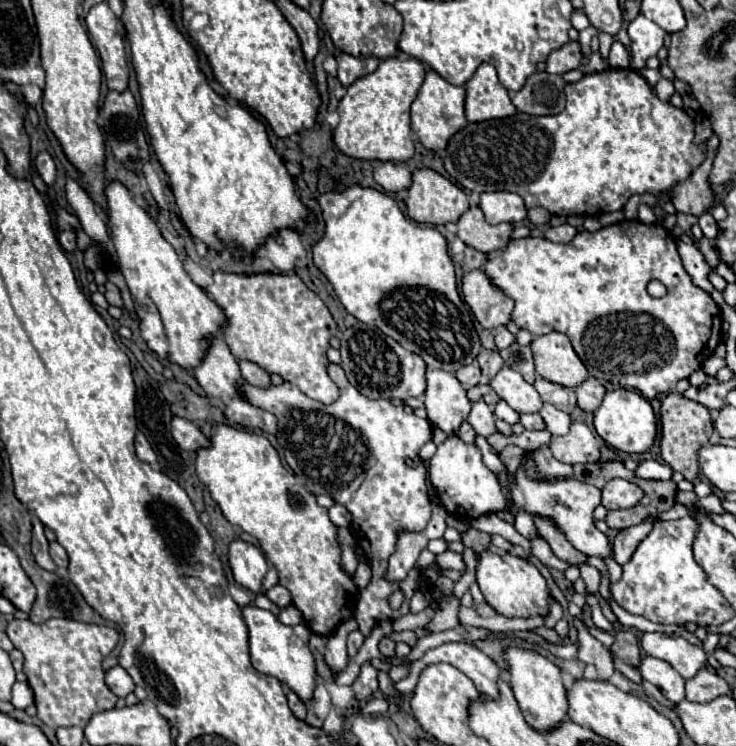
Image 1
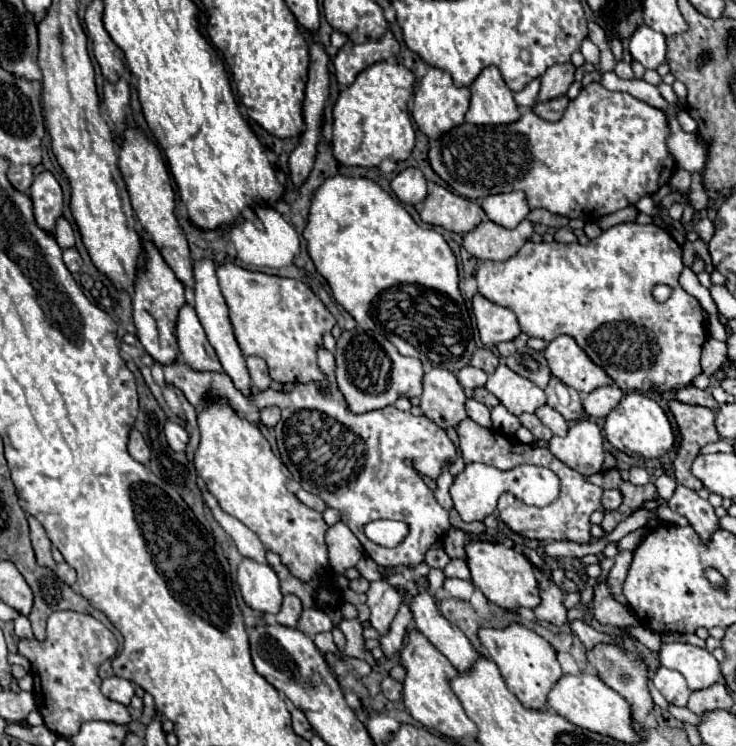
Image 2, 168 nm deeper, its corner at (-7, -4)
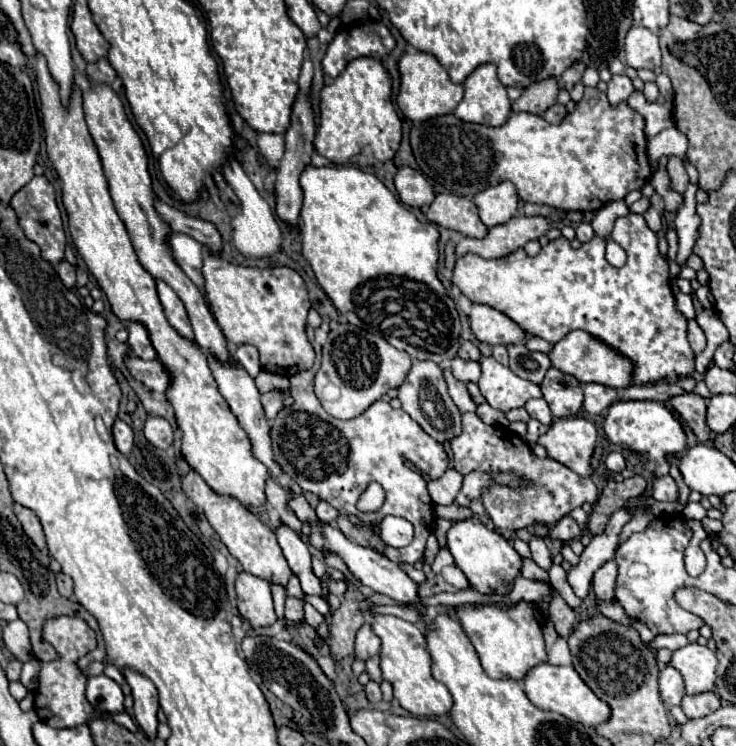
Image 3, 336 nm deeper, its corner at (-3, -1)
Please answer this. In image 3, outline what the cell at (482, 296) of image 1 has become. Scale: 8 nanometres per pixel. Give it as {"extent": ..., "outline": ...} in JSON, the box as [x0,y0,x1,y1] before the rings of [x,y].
{"extent":[469,304,525,346],"outline":[[[485,304],[471,306],[469,322],[475,338],[489,346],[515,344],[517,340],[525,338],[525,332],[509,316]]]}

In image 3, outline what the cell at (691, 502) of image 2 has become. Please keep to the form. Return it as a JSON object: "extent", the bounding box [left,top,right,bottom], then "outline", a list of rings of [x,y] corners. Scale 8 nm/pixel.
{"extent":[653,476,679,502],"outline":[[[671,476],[657,478],[653,482],[653,498],[661,500],[661,502],[679,502],[679,492],[677,492],[675,480]]]}

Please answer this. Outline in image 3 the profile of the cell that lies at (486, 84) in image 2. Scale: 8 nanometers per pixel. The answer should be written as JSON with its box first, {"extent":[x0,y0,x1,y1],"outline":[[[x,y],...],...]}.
{"extent":[455,64,511,126],"outline":[[[481,64],[465,80],[465,96],[455,108],[455,116],[465,122],[485,124],[489,116],[489,126],[501,126],[511,114],[511,102],[507,98],[507,88],[497,78],[495,64]]]}

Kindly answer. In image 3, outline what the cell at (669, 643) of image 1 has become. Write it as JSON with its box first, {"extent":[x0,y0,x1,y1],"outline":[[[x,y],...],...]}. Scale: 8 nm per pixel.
{"extent":[669,644,717,694],"outline":[[[687,644],[673,652],[669,662],[677,668],[685,680],[687,694],[699,694],[707,690],[715,690],[715,668],[717,658],[715,652],[701,644]]]}

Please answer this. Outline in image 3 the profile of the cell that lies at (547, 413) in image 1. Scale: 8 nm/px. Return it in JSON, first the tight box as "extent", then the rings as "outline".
{"extent":[525,398,553,428],"outline":[[[533,398],[533,400],[529,400],[527,404],[525,404],[525,408],[527,408],[527,412],[529,412],[529,416],[531,418],[535,418],[535,420],[539,420],[541,424],[545,424],[547,428],[553,424],[553,414],[551,414],[551,410],[549,410],[549,406],[547,406],[547,402],[543,400],[543,398]]]}

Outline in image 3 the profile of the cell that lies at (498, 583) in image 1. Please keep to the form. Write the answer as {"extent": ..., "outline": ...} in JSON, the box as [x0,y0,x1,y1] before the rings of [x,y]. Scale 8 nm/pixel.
{"extent":[447,520,523,596],"outline":[[[473,520],[453,522],[451,530],[447,532],[447,548],[453,554],[455,564],[463,570],[463,574],[471,582],[471,586],[483,594],[499,594],[499,596],[509,594],[517,574],[521,574],[523,558],[517,554],[511,542],[505,540],[501,534],[489,530],[481,522]]]}

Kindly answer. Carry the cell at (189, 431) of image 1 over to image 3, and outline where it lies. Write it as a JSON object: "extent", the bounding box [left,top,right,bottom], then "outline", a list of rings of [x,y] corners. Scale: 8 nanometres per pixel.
{"extent":[145,416,173,450],"outline":[[[151,416],[147,422],[145,422],[145,438],[155,446],[155,448],[161,448],[161,450],[167,450],[171,444],[173,444],[173,428],[171,424],[165,420],[165,418],[155,418]]]}

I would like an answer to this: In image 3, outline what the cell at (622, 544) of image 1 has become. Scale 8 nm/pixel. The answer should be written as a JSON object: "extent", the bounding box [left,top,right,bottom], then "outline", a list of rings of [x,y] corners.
{"extent":[593,560,617,600],"outline":[[[615,560],[605,562],[595,574],[593,574],[593,590],[597,598],[601,600],[613,600],[615,592],[615,578],[617,578],[617,564]]]}

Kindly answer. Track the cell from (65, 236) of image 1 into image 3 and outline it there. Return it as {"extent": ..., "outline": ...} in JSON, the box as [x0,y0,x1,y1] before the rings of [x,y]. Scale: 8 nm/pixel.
{"extent":[57,260,75,288],"outline":[[[61,260],[61,264],[57,264],[57,274],[61,276],[61,280],[67,288],[75,286],[75,266],[73,264],[69,264],[67,260]]]}

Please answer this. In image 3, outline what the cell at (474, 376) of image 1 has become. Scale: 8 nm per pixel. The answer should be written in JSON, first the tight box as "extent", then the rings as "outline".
{"extent":[451,358,481,382],"outline":[[[453,358],[451,360],[451,372],[457,380],[461,382],[477,382],[481,378],[481,366],[479,362],[471,362],[471,360],[463,360],[463,358]]]}

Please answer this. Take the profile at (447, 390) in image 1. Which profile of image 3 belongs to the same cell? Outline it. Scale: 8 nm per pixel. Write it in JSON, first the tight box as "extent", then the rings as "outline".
{"extent":[399,362,461,442],"outline":[[[413,362],[413,368],[407,376],[407,380],[399,386],[399,400],[403,404],[403,410],[415,420],[419,422],[419,426],[433,436],[439,442],[447,442],[455,436],[461,434],[461,412],[457,410],[457,406],[453,404],[449,392],[447,392],[447,384],[443,378],[443,370],[433,364],[433,362]]]}

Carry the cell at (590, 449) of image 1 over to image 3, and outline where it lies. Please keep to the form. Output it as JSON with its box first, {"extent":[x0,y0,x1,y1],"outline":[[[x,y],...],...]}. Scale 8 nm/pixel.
{"extent":[539,418,597,478],"outline":[[[557,418],[553,426],[539,436],[539,444],[545,446],[549,458],[565,464],[585,478],[593,474],[591,458],[595,442],[597,430],[593,422],[585,418]]]}

